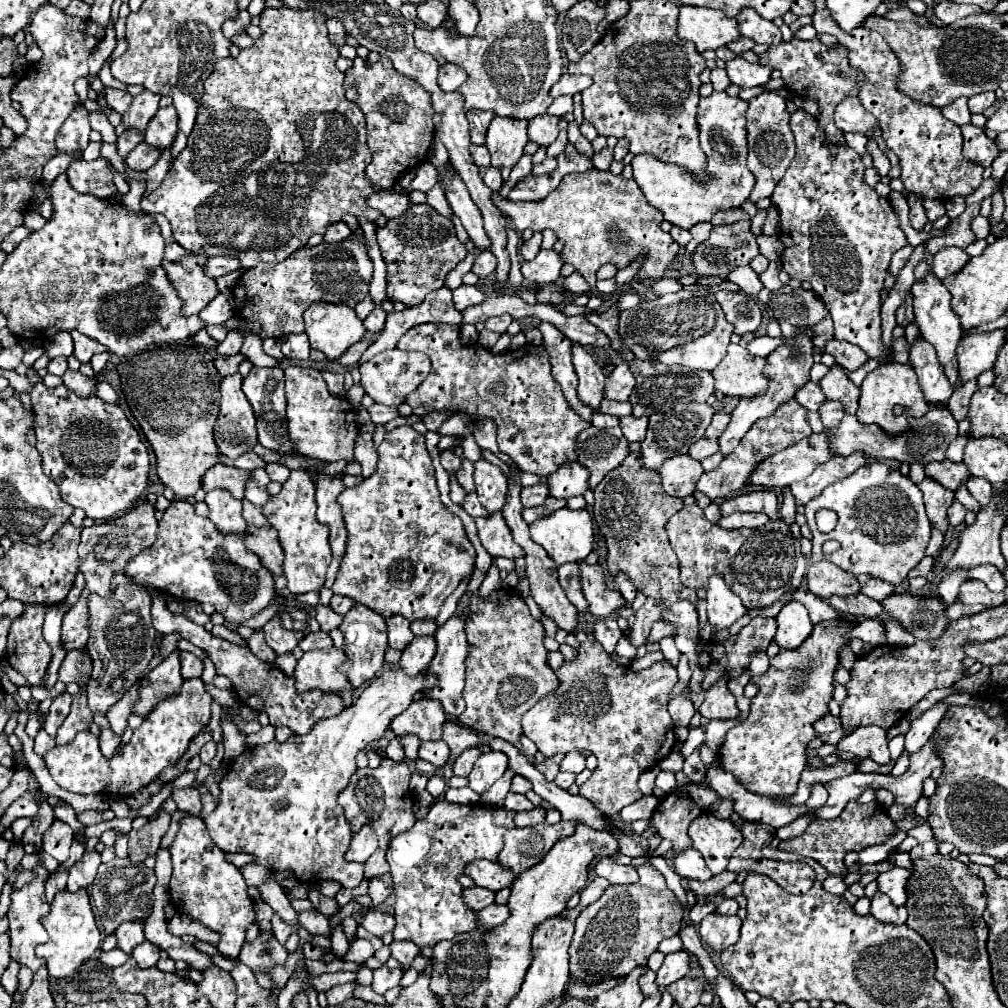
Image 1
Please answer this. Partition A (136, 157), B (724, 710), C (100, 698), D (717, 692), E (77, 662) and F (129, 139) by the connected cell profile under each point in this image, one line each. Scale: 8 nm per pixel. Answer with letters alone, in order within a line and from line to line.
A
B D
C
E
F

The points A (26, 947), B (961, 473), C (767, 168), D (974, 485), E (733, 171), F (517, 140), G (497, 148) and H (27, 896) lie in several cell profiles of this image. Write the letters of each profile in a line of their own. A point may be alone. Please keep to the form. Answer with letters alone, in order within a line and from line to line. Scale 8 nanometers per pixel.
A H
B
C
D
E
F G

